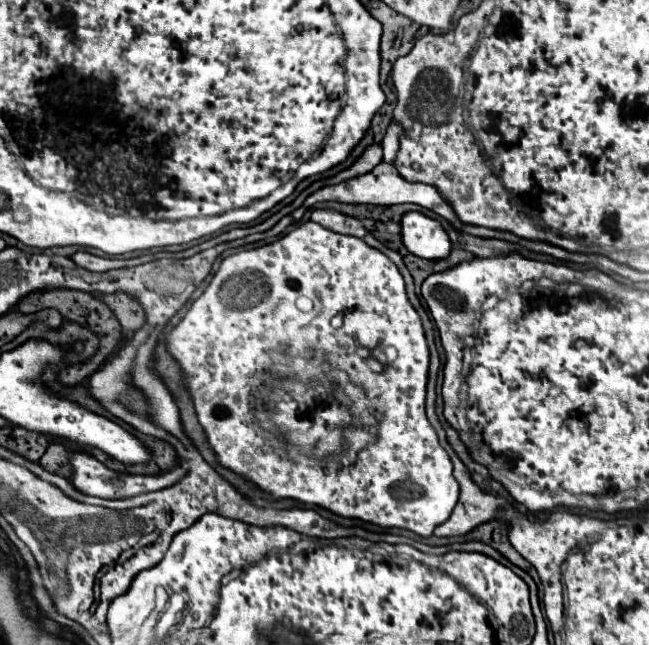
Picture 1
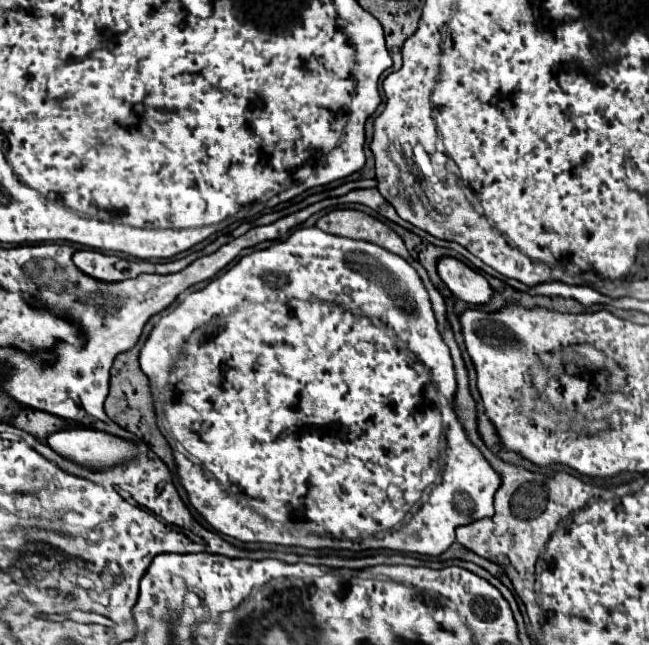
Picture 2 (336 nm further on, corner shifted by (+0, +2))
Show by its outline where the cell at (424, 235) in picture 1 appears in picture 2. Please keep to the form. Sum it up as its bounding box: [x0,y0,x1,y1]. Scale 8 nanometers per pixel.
[437,257,493,305]

